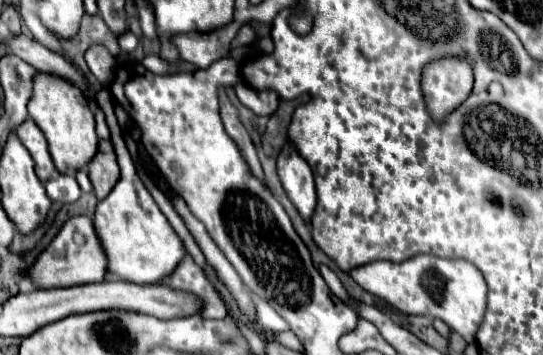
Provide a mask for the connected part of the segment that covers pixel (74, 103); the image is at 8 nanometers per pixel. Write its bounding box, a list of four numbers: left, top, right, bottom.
[27,73,97,173]

